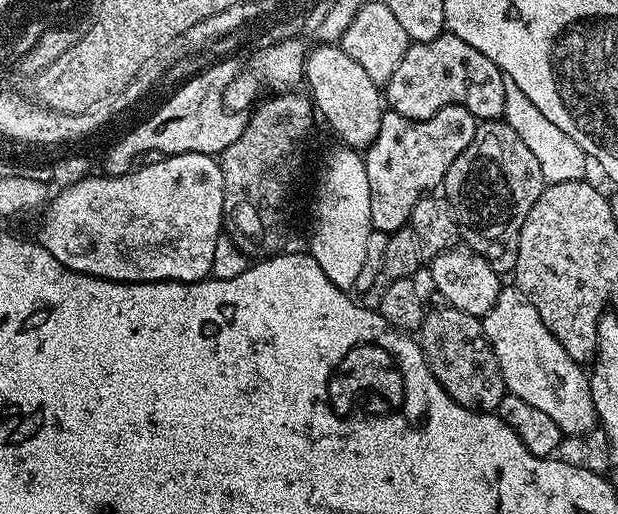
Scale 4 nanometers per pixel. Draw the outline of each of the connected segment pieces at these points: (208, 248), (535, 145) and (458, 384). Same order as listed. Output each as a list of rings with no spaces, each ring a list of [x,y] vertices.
[[[187,152],[177,156],[165,156],[157,159],[157,161],[157,164],[148,164],[145,168],[133,167],[120,176],[97,174],[65,183],[61,187],[64,189],[57,196],[55,193],[43,209],[44,221],[40,224],[38,243],[46,250],[50,250],[50,254],[54,258],[58,258],[58,262],[62,262],[62,266],[87,276],[97,276],[103,280],[120,280],[123,284],[149,284],[155,280],[173,280],[183,284],[192,284],[196,280],[209,279],[214,262],[214,246],[218,246],[218,238],[222,235],[222,229],[225,227],[224,179],[222,178],[219,159],[216,156]]]
[[[503,74],[505,108],[503,117],[507,123],[518,134],[522,142],[529,147],[530,152],[534,154],[539,166],[542,169],[542,176],[547,185],[557,184],[572,180],[585,179],[586,170],[590,164],[582,151],[581,147],[568,134],[563,134],[558,126],[554,125],[526,94],[516,85],[514,78],[510,75]]]
[[[439,307],[425,315],[418,329],[420,349],[430,366],[430,374],[434,374],[442,390],[446,390],[446,394],[466,410],[495,413],[506,389],[498,358],[486,338],[481,317],[471,316],[457,308]]]

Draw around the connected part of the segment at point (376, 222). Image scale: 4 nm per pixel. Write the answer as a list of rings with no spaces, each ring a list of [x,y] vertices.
[[[460,105],[446,106],[425,120],[411,120],[400,113],[385,111],[378,126],[378,138],[374,138],[374,142],[363,153],[366,179],[370,182],[370,222],[375,231],[385,234],[396,232],[411,221],[414,202],[439,189],[454,158],[458,158],[458,154],[462,154],[462,150],[466,150],[466,146],[474,142],[477,123],[476,116]]]

